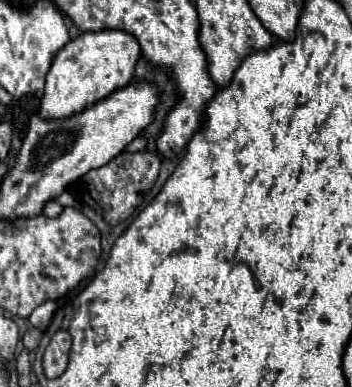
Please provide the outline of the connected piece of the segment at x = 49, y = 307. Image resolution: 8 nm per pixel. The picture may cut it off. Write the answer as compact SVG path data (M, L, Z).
M47 301L38 306L29 317L29 322L36 328L45 331L51 323L53 315L57 310L54 301Z

